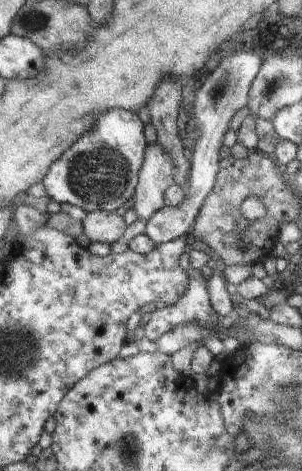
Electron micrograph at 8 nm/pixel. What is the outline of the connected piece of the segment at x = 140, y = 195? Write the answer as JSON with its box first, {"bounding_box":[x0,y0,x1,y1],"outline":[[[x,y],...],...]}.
{"bounding_box":[132,142,173,223],"outline":[[[159,142],[148,144],[144,164],[140,168],[139,182],[132,196],[135,202],[132,208],[139,220],[146,223],[165,206],[165,194],[173,182],[173,168],[173,160],[165,154]]]}

